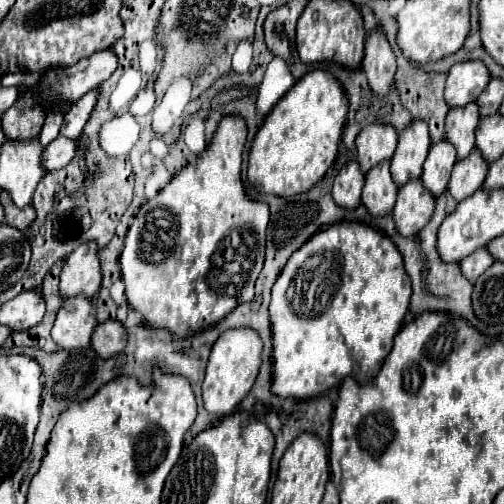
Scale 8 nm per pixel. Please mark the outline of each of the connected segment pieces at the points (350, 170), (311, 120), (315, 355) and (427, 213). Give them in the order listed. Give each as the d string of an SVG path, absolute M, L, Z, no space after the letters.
M357 160L347 162L335 176L335 184L333 184L333 200L337 202L337 206L347 210L357 208L361 202L363 184L365 184L365 176L359 170L359 162Z
M321 68L307 72L261 124L249 152L249 182L263 194L295 196L307 192L337 158L347 110L347 94L331 72Z
M337 222L319 230L291 254L271 292L273 332L273 392L283 398L307 400L339 386L345 376L367 382L393 348L393 336L409 308L411 280L397 246L381 230L361 222Z
M413 178L399 186L397 202L393 208L393 220L401 236L417 234L433 216L435 198L423 186L421 178Z

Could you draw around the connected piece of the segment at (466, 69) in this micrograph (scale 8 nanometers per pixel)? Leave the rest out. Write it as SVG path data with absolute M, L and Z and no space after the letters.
M481 60L459 62L449 70L445 100L449 102L449 106L465 106L469 102L475 102L489 80L491 74Z

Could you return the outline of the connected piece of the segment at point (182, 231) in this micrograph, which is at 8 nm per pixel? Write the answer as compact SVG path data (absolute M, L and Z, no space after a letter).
M223 116L223 120L219 122L211 144L205 148L205 152L199 154L195 164L187 164L183 166L173 178L171 182L153 198L147 200L139 214L135 216L133 226L127 232L125 238L125 248L121 254L121 270L123 270L123 282L125 282L125 296L131 308L135 308L147 322L147 326L153 328L165 328L169 332L175 334L175 338L183 338L187 334L205 330L209 326L213 326L215 322L219 322L221 318L225 318L231 310L235 310L239 304L243 302L251 302L253 300L253 286L255 280L263 268L263 260L265 260L265 232L267 232L267 224L269 224L269 206L265 202L257 202L253 198L247 196L243 184L241 184L241 156L243 156L243 146L245 146L245 138L247 138L247 124L241 116Z

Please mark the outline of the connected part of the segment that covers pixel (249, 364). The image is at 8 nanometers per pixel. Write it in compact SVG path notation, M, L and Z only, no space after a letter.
M233 328L217 338L203 380L203 402L209 414L213 414L215 418L223 418L237 410L245 394L255 384L255 378L261 368L261 350L263 350L261 336L257 336L253 328Z

